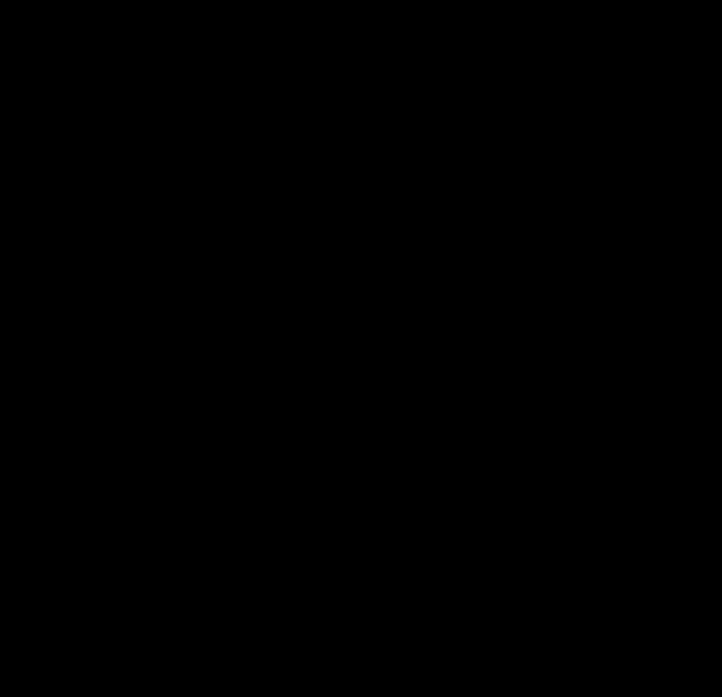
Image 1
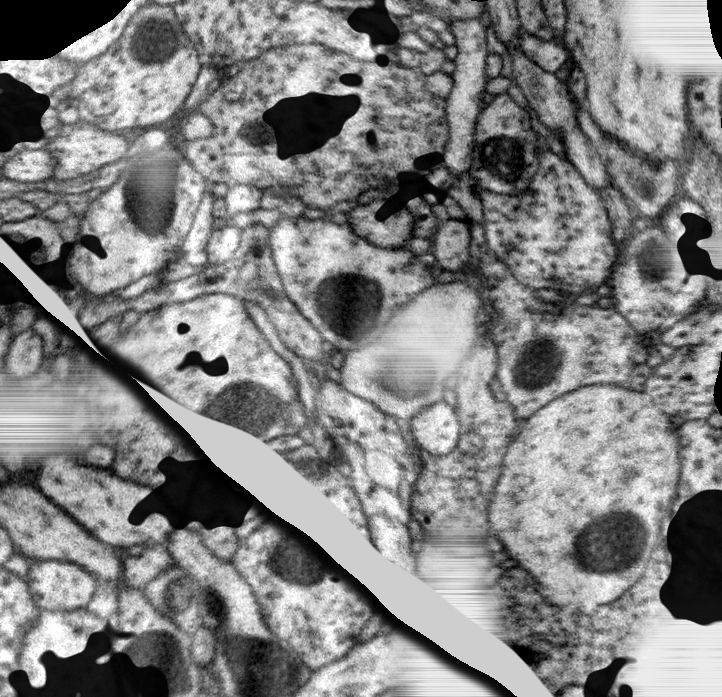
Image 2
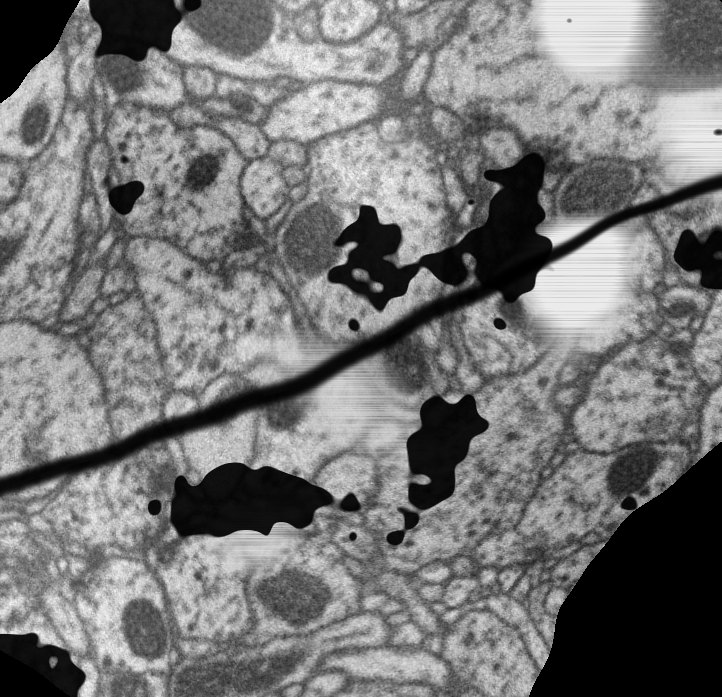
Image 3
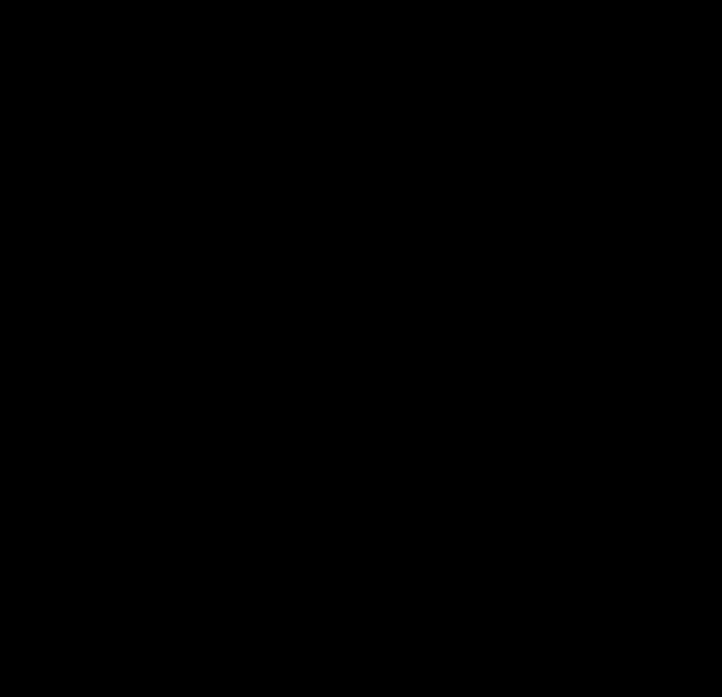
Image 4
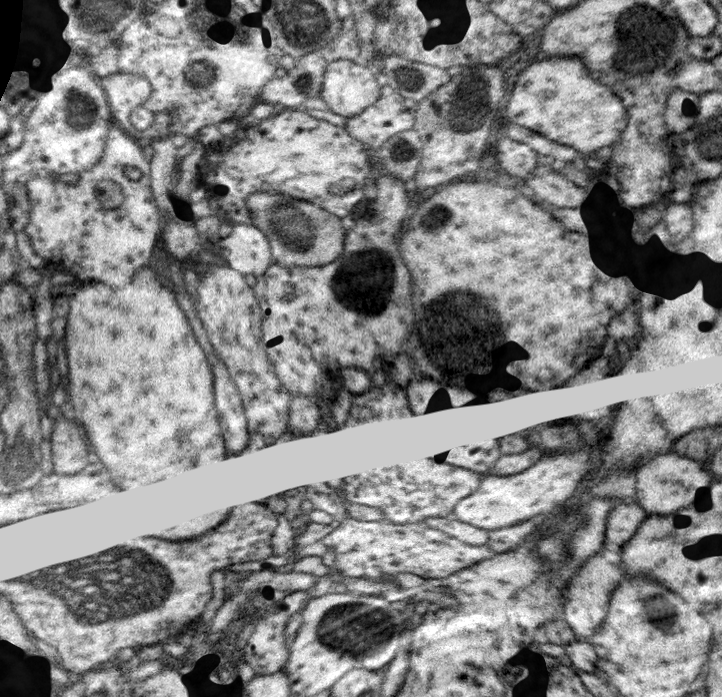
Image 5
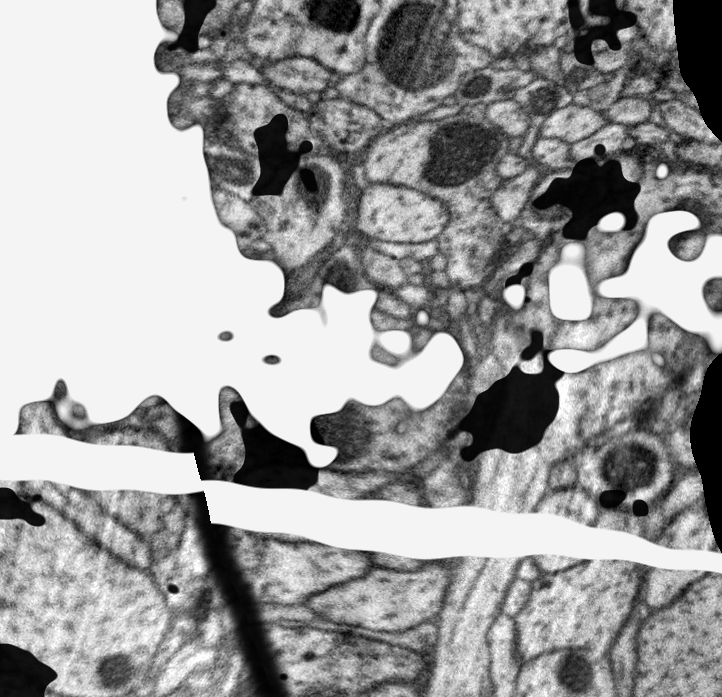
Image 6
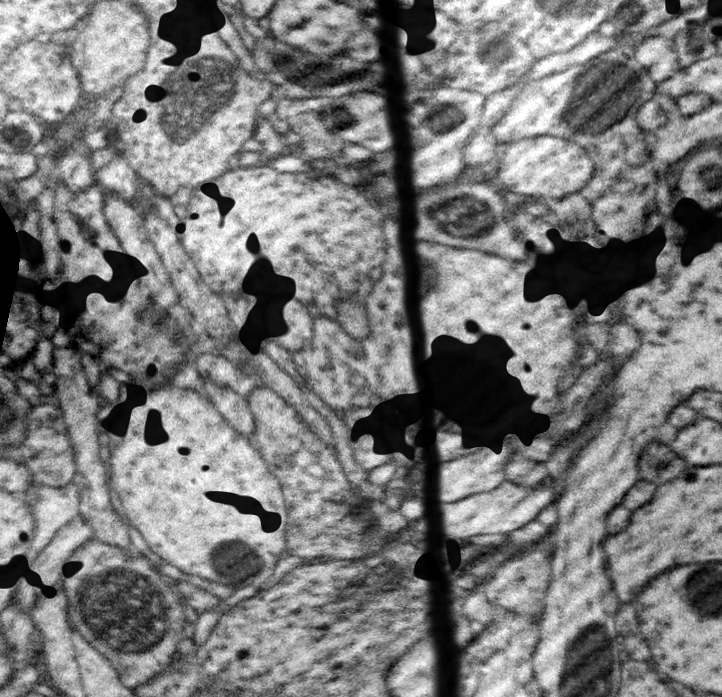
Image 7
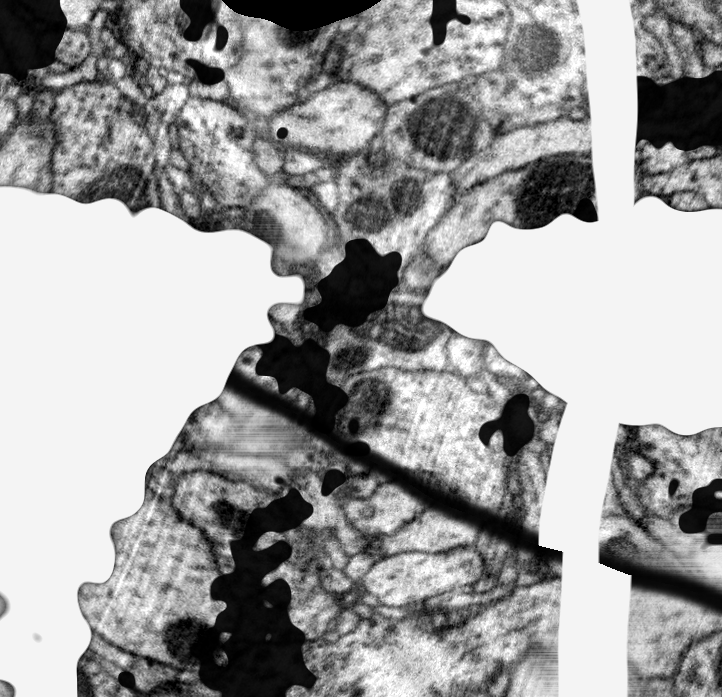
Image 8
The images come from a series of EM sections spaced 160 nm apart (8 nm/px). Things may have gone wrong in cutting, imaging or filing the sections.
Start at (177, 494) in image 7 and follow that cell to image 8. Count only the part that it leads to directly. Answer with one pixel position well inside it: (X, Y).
(125, 563)

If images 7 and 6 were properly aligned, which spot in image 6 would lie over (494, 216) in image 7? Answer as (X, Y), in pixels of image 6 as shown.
(360, 267)

